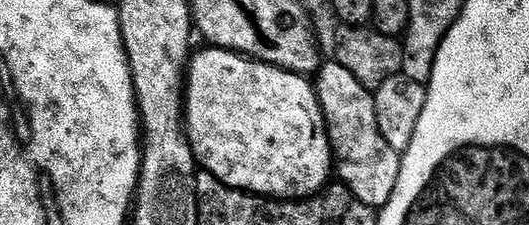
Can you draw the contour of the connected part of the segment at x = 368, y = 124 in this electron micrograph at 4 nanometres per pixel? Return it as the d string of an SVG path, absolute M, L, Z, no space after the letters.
M337 60L323 65L316 75L318 102L326 117L326 128L330 132L333 153L342 163L337 163L336 174L347 188L364 204L381 208L388 204L396 184L400 180L402 154L393 150L384 140L377 120L374 95L352 76L352 72L341 66Z

